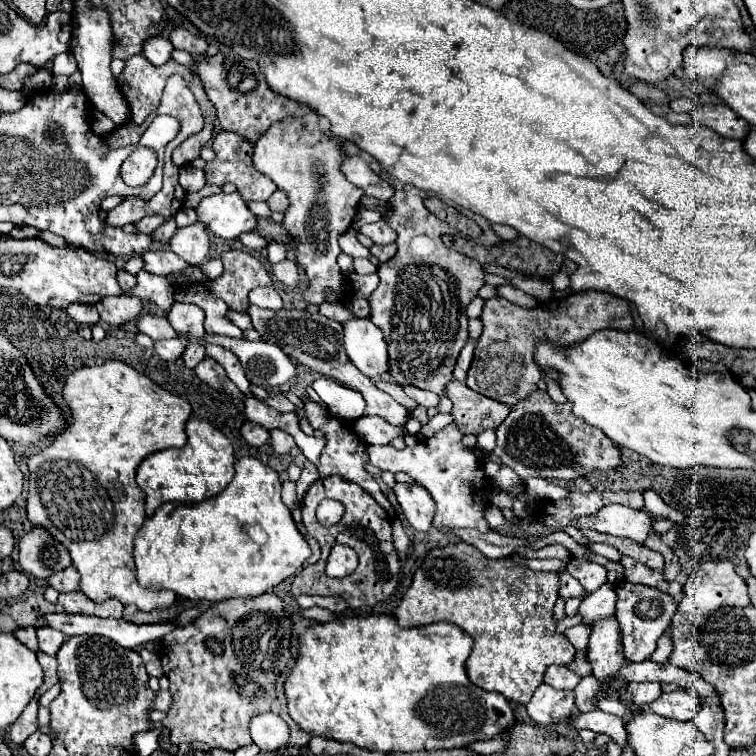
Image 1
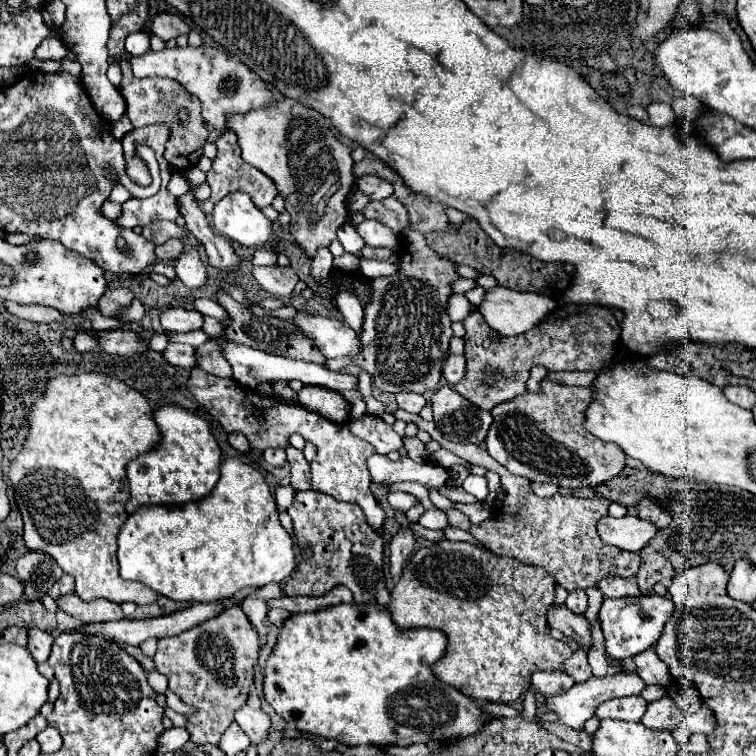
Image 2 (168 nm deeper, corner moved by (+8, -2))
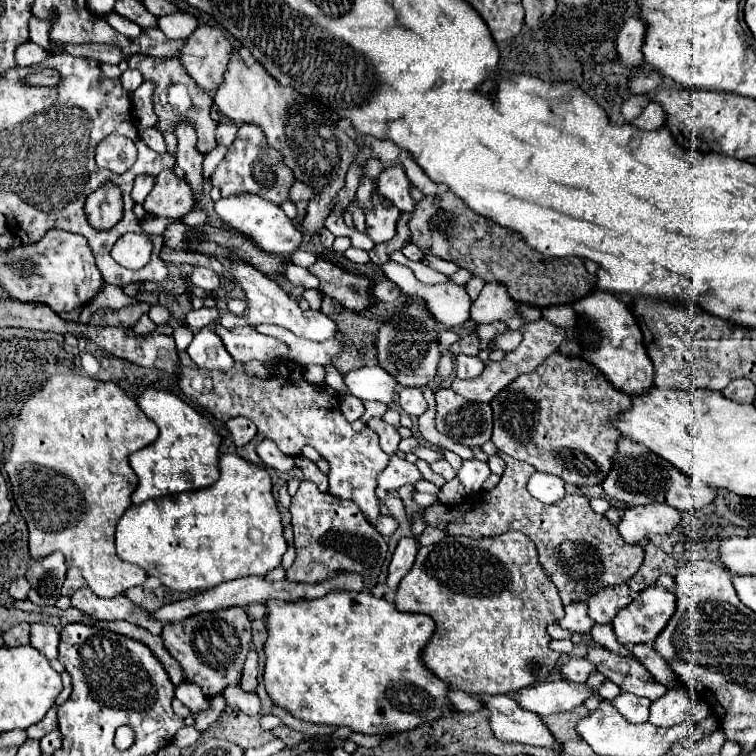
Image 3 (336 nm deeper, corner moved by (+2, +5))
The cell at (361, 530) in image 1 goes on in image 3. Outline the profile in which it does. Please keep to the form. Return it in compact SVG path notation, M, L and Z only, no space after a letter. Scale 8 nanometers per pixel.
M302 481L290 505L296 561L286 571L286 579L294 583L322 583L338 573L358 573L364 587L378 581L380 567L386 559L386 539L368 523L364 513L352 501L342 501L330 493L318 491L310 481Z

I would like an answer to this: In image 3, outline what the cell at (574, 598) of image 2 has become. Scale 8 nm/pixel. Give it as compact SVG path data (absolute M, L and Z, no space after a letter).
M576 601L574 605L566 605L564 607L564 617L560 619L560 627L576 631L576 633L588 633L592 623L590 623L590 617L586 613L586 603Z

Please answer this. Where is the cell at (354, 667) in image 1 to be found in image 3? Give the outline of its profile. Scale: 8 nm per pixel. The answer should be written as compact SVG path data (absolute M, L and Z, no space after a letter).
M368 589L360 593L346 593L346 591L334 591L328 593L326 597L314 599L314 601L298 601L298 603L282 603L282 601L268 601L268 639L264 645L266 651L266 665L264 665L264 685L266 693L274 701L274 705L290 711L294 717L310 723L320 723L320 725L334 725L334 727L350 727L356 733L366 733L366 735L394 735L394 733L404 733L410 729L416 729L418 725L424 725L426 721L436 721L438 717L444 715L444 711L452 713L454 707L448 699L450 683L442 681L436 677L422 661L422 651L428 645L430 637L434 635L434 621L428 615L410 615L402 613L394 607L394 603L386 599L374 597Z

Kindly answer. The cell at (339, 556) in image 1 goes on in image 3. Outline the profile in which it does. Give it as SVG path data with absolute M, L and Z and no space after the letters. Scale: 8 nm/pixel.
M340 573L336 575L334 579L328 579L328 581L322 581L322 583L314 583L314 585L308 585L308 583L292 583L288 579L282 579L282 581L276 581L276 583L270 583L262 577L242 577L242 579L234 579L234 581L226 581L218 587L212 587L210 591L204 591L204 593L198 593L194 597L188 597L184 601L176 601L176 603L170 603L170 605L164 605L160 607L158 611L150 613L150 617L158 619L160 623L178 623L178 621L184 621L192 615L198 615L198 613L208 613L208 611L220 611L220 609L226 609L226 607L246 607L246 605L252 605L252 603L266 603L266 601L272 601L272 599L278 599L278 601L302 601L302 599L318 599L318 597L324 597L328 595L330 591L362 591L362 577L356 575L356 573Z

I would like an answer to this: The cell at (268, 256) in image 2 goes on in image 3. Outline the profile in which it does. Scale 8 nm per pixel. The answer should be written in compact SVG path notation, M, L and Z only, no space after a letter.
M286 261L286 271L284 271L284 275L286 275L286 277L290 279L290 283L296 285L296 287L316 289L316 287L320 285L318 277L314 277L308 269L304 269L304 267L296 267L294 263L288 263L288 261Z

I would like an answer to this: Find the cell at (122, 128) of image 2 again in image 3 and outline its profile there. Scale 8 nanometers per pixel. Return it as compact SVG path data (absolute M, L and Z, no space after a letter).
M144 81L132 93L132 117L136 121L138 131L154 127L158 121L158 117L152 109L152 93L154 93L154 83L148 83L148 81Z

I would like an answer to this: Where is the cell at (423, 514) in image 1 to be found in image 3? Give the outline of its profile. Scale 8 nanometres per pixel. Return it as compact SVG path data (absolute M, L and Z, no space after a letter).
M406 537L398 543L398 547L392 555L392 563L388 569L388 581L386 581L392 591L398 587L400 579L410 571L414 557L416 557L416 551L418 551L418 543L414 537Z

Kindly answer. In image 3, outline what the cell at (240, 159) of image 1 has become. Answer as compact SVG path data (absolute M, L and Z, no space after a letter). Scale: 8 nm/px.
M250 123L240 125L238 137L228 147L226 157L210 177L210 185L218 187L222 191L222 197L228 197L234 193L256 193L276 205L288 199L288 189L292 183L294 183L294 175L286 167L282 153L276 153L274 149L270 149L266 145L262 131Z

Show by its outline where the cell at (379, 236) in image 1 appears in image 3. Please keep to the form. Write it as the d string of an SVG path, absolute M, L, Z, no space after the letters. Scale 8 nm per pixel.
M374 193L372 195L374 209L366 211L366 233L374 243L384 243L394 237L396 233L396 221L400 217L400 211L392 207L384 207L382 195Z

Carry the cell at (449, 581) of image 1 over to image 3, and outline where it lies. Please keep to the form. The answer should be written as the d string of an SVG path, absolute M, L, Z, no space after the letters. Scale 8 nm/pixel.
M508 531L486 539L446 537L436 545L420 547L412 571L402 577L396 589L394 605L398 611L424 613L434 619L436 633L424 647L424 665L442 681L470 695L516 693L518 689L546 679L562 657L560 651L550 649L552 637L546 625L562 619L564 605L556 585L538 561L536 545L520 531Z

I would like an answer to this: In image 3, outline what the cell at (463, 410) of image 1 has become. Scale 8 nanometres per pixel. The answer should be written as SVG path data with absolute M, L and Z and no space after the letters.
M450 387L436 389L436 429L454 441L472 447L492 437L492 407L466 401Z

